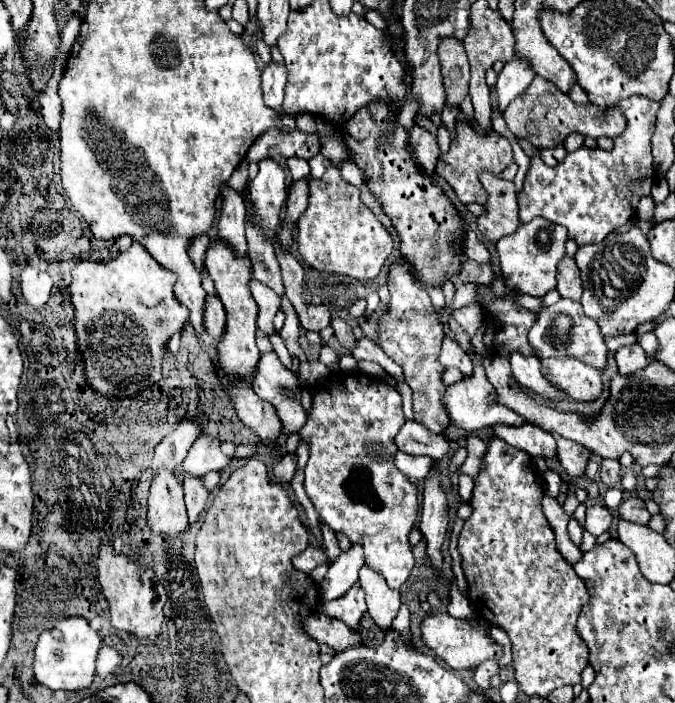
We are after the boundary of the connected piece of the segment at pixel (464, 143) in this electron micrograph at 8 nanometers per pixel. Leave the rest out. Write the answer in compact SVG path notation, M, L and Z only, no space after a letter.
M457 120L455 138L451 140L449 152L439 156L435 172L453 186L453 190L457 192L463 204L471 204L471 202L483 204L483 200L487 200L487 192L483 192L483 184L479 184L479 174L489 170L499 176L511 162L513 162L513 150L511 150L511 142L505 136L497 134L495 130L481 132L473 122Z

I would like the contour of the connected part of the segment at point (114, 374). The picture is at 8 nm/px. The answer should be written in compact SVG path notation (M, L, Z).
M135 242L111 262L81 262L71 276L69 290L77 310L77 344L85 360L85 376L89 378L89 384L105 396L129 398L137 390L143 390L161 380L161 358L165 346L189 318L187 306L179 304L173 292L177 276L167 272L167 268L163 268L151 254L145 252L141 244Z

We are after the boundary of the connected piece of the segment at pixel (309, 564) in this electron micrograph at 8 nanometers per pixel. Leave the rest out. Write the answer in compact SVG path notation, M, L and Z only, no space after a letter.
M309 546L303 554L299 554L299 556L295 556L295 560L293 560L293 566L297 568L297 570L301 570L301 572L311 572L313 568L317 568L319 564L331 564L329 562L329 556L325 554L325 550L323 548L313 548L313 546Z

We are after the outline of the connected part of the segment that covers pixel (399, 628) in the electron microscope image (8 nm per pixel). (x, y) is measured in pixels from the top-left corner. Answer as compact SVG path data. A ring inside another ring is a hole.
M401 604L391 627L398 632L398 634L401 634L403 640L409 642L409 640L412 639L412 632L409 627L409 609L405 604Z

